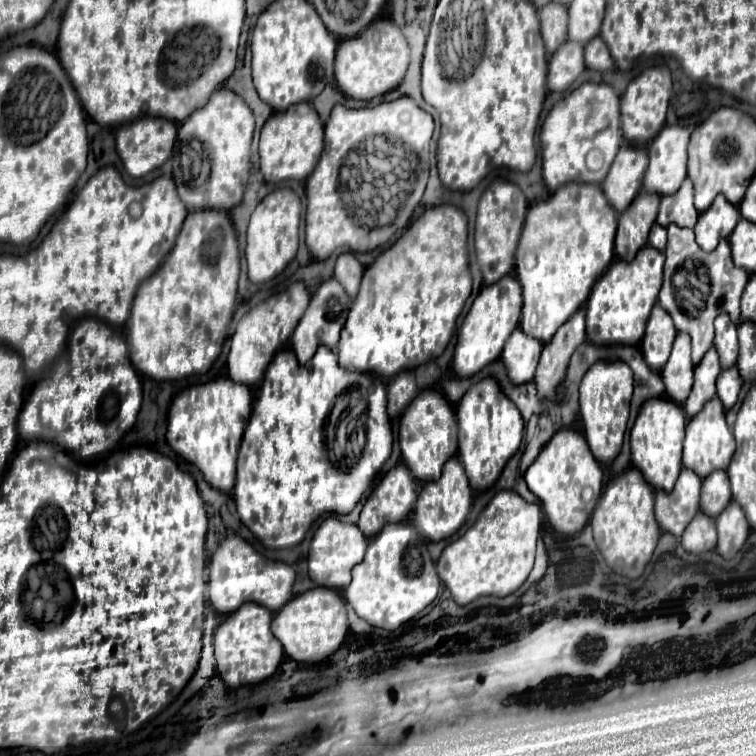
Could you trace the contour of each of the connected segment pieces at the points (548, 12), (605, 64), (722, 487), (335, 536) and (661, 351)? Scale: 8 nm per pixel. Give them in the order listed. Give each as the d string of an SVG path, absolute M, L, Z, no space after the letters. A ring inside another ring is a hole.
M549 2L539 8L541 36L547 54L553 54L567 40L567 8L557 2Z
M599 36L589 40L589 44L585 44L585 66L597 72L613 68L613 58L609 54L609 48Z
M725 470L711 472L701 486L701 510L707 516L717 516L721 508L731 500L731 488L729 488L729 478Z
M325 518L321 526L315 530L311 548L309 548L309 576L317 584L325 584L327 588L341 590L351 580L351 570L355 564L359 564L365 556L367 538L357 528L357 524L345 524L337 518Z
M655 304L645 328L645 336L641 338L641 344L639 344L645 356L645 362L655 372L659 372L667 364L675 336L677 336L677 330L673 326L673 318L669 316L669 312L661 308L661 304Z

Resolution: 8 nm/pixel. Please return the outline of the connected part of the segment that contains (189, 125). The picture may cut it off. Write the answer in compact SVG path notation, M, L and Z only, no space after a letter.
M227 88L211 94L209 102L195 110L179 128L173 150L173 178L187 210L219 208L231 210L243 198L251 172L251 138L255 118L241 96Z

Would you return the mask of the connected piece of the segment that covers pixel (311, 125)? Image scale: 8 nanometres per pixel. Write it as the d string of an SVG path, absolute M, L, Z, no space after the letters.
M299 102L283 112L273 112L271 118L261 128L259 156L261 156L261 174L267 182L281 180L305 180L319 156L323 152L323 124L317 110L311 102Z

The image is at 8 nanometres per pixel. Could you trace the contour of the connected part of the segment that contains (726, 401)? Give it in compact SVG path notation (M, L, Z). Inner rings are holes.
M735 366L725 368L721 372L721 376L717 378L717 398L723 402L725 410L733 408L733 404L737 402L739 390L741 390L741 376L739 376L737 368Z

